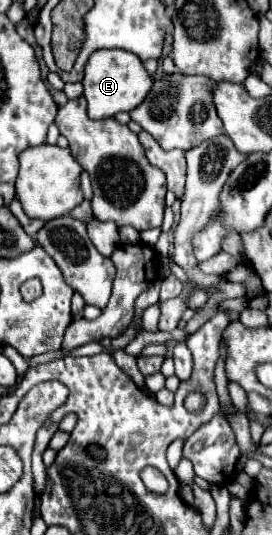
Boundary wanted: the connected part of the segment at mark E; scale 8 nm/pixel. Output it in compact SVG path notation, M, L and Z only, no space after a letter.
M97 50L95 54L91 54L85 66L83 86L85 86L83 94L89 104L89 116L93 120L101 120L137 108L149 94L153 86L153 76L145 70L141 58L127 50Z

